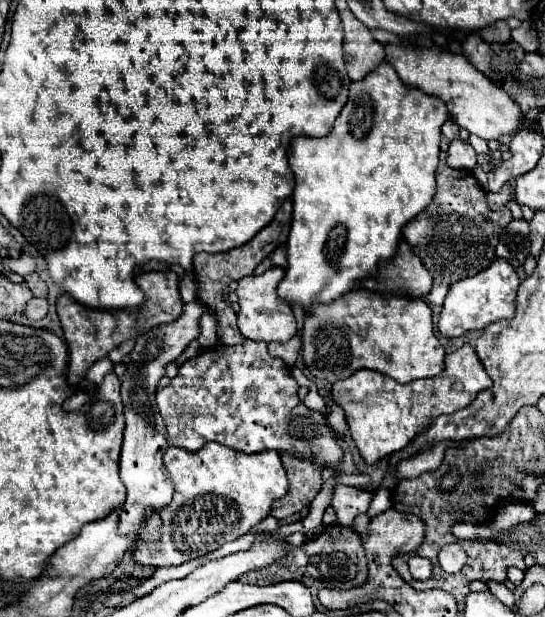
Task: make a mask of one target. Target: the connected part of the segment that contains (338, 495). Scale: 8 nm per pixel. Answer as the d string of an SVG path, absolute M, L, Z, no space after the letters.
M337 485L333 491L333 509L337 513L337 521L341 525L351 525L355 515L365 513L369 503L373 499L371 491L363 491L357 487L347 487L347 485Z

